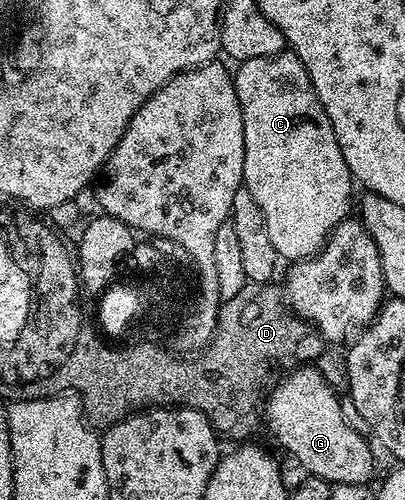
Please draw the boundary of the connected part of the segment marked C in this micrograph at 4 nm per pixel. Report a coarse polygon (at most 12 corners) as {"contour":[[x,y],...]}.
{"contour":[[292,50],[240,61],[243,186],[282,261],[355,181]]}

